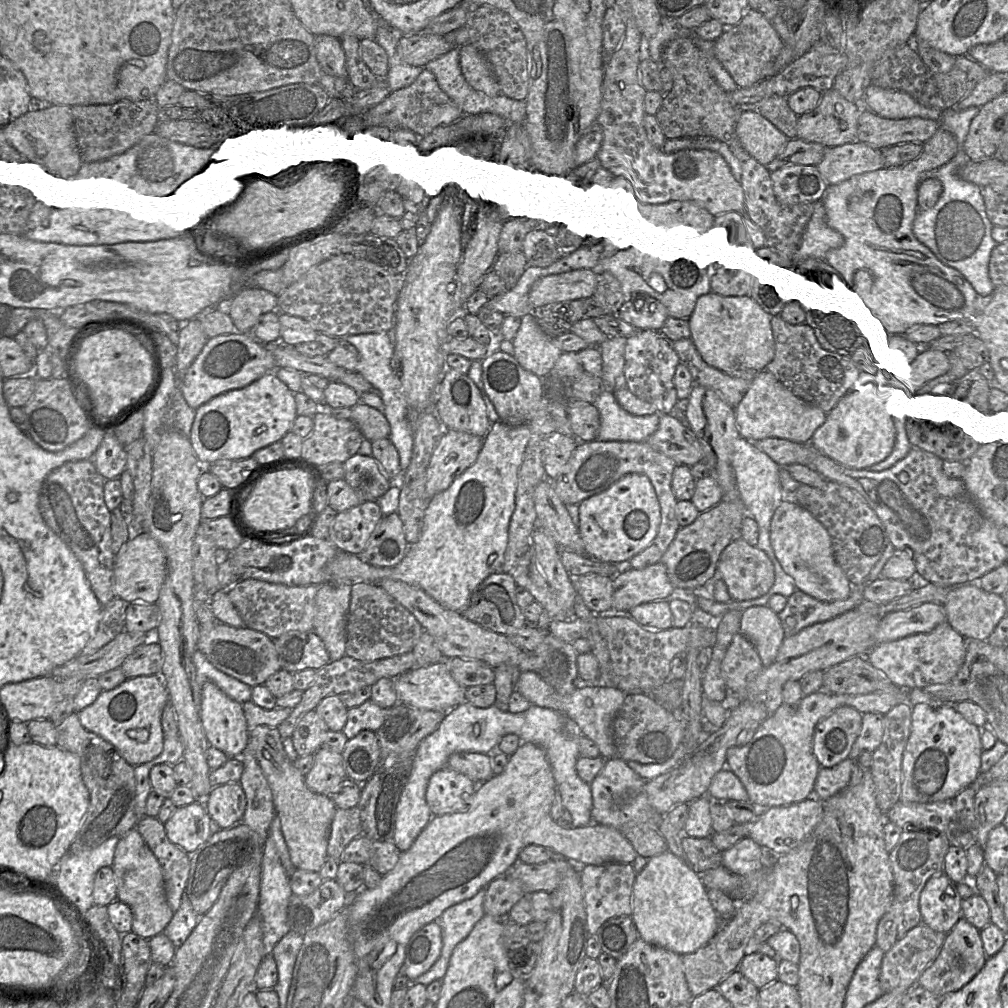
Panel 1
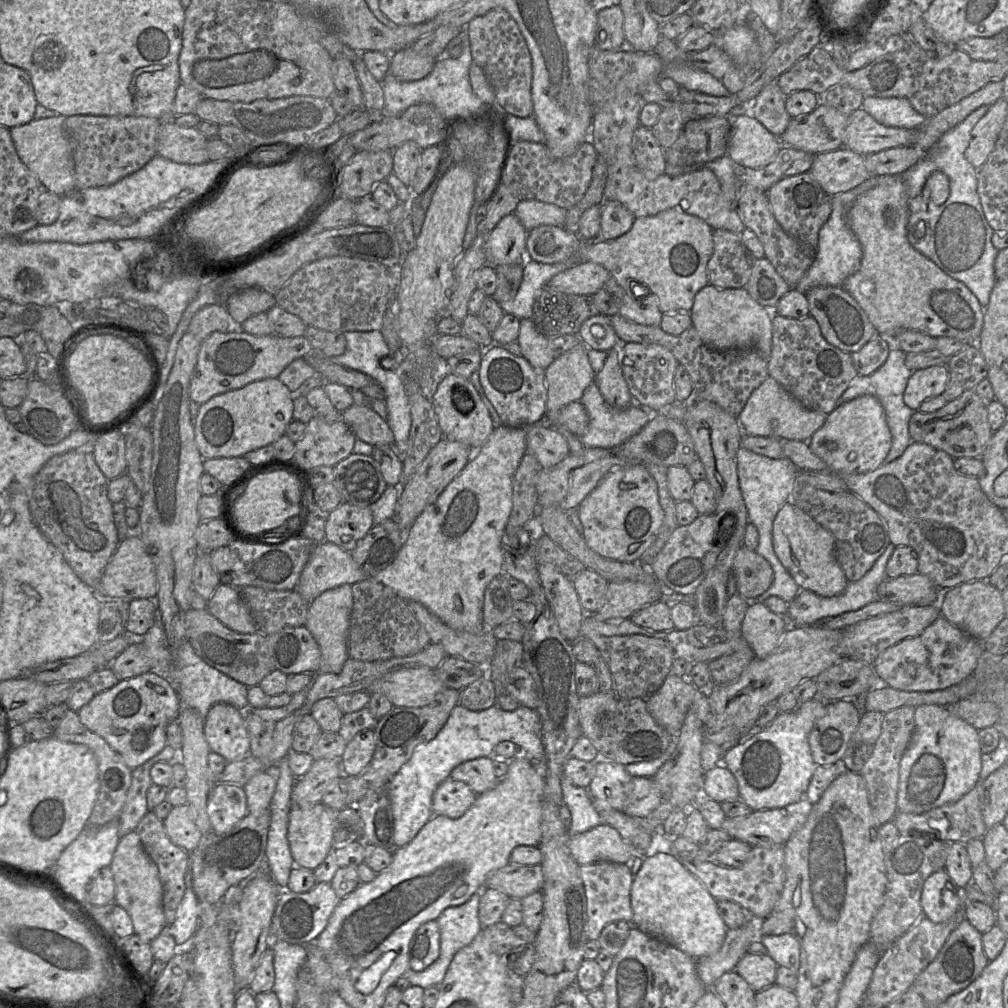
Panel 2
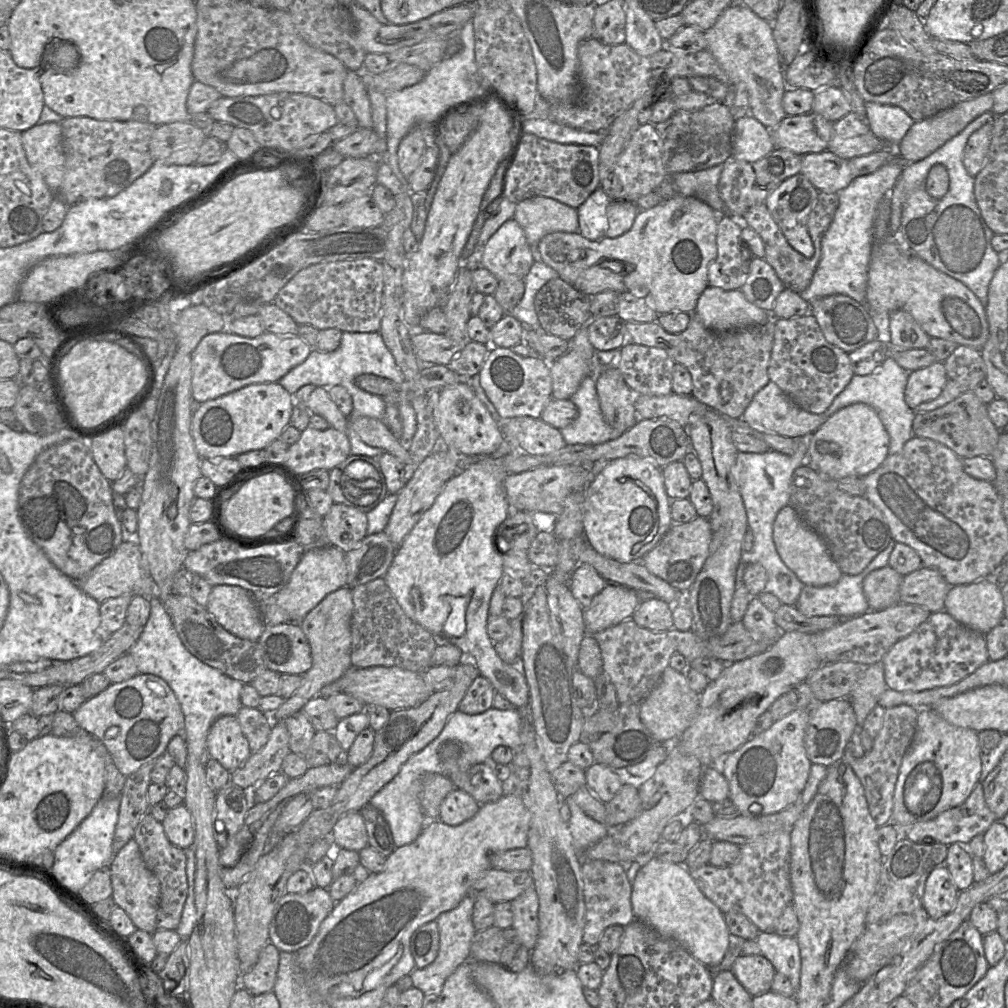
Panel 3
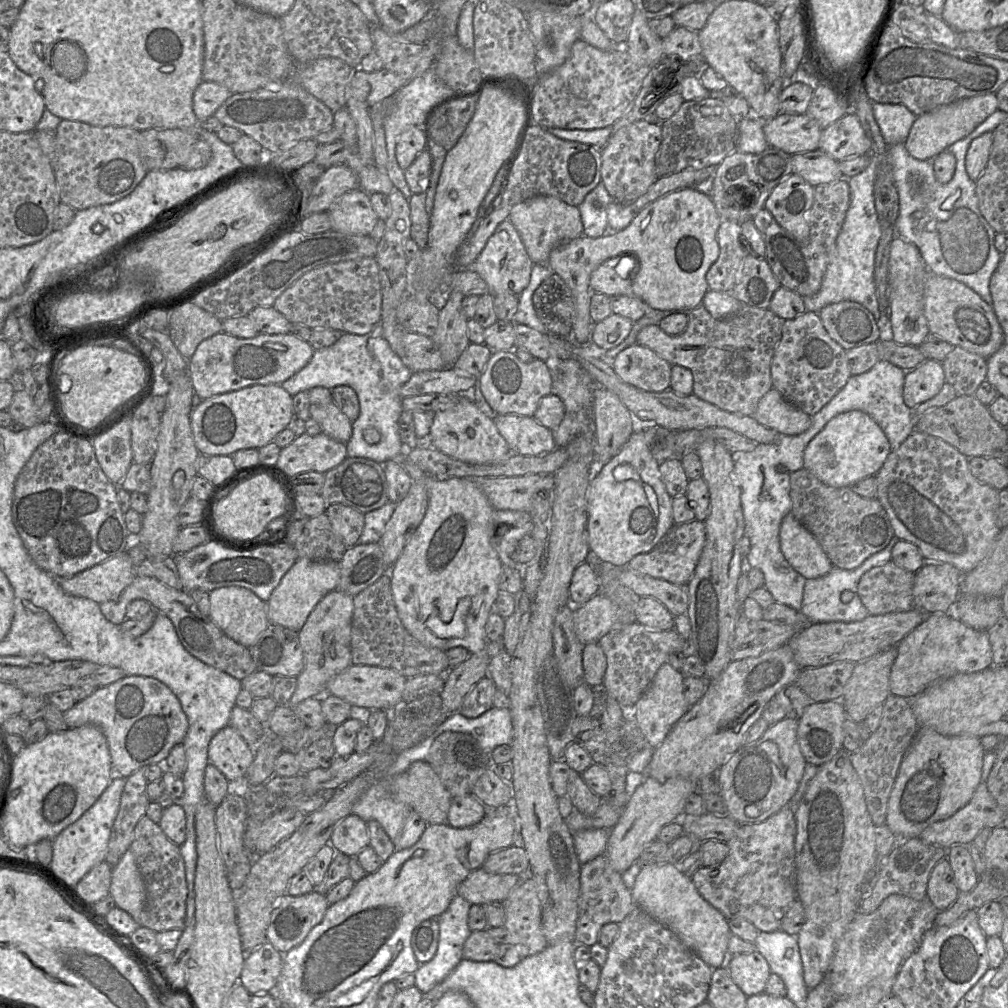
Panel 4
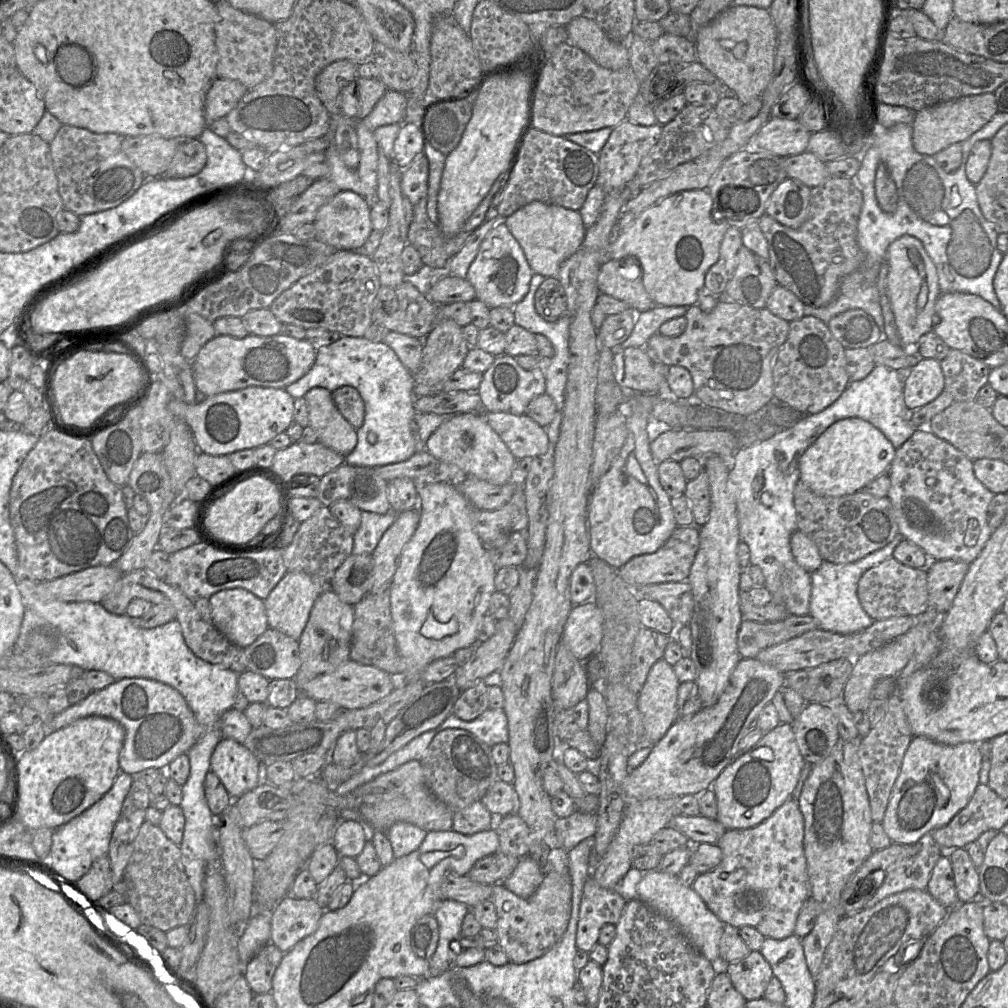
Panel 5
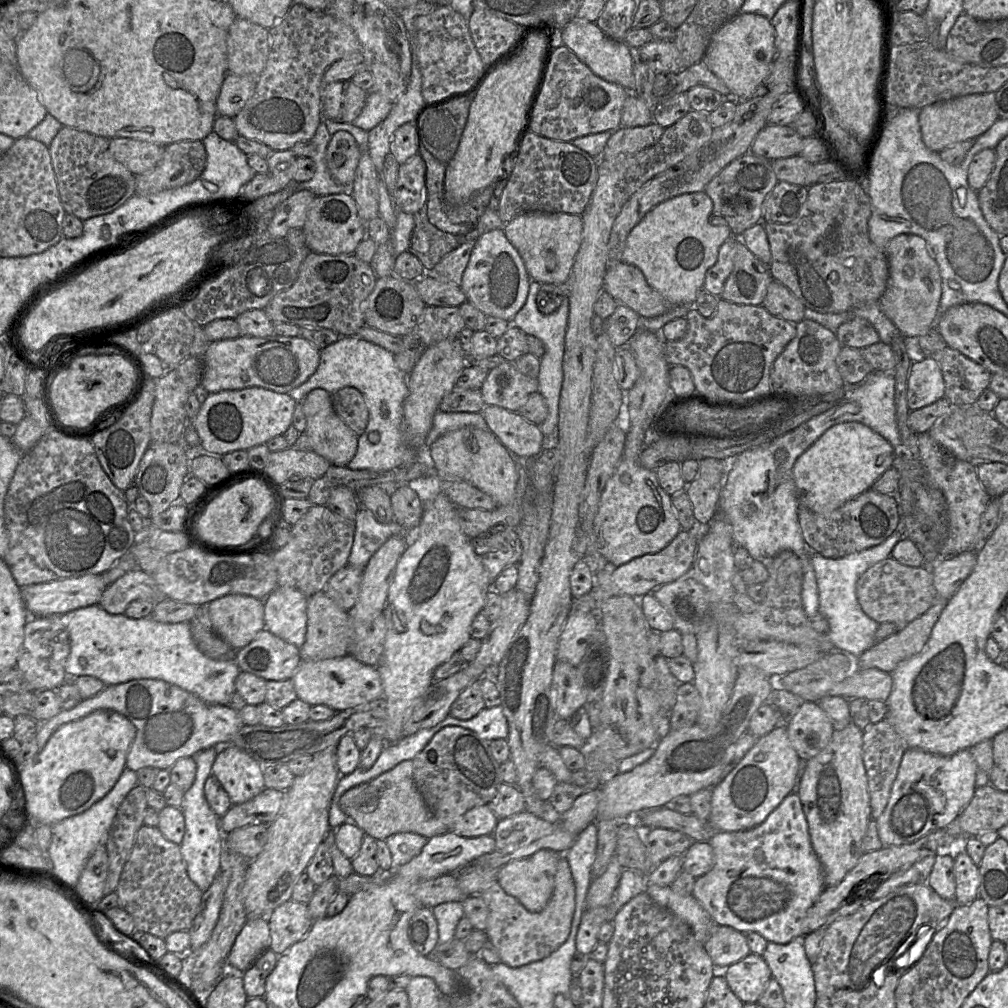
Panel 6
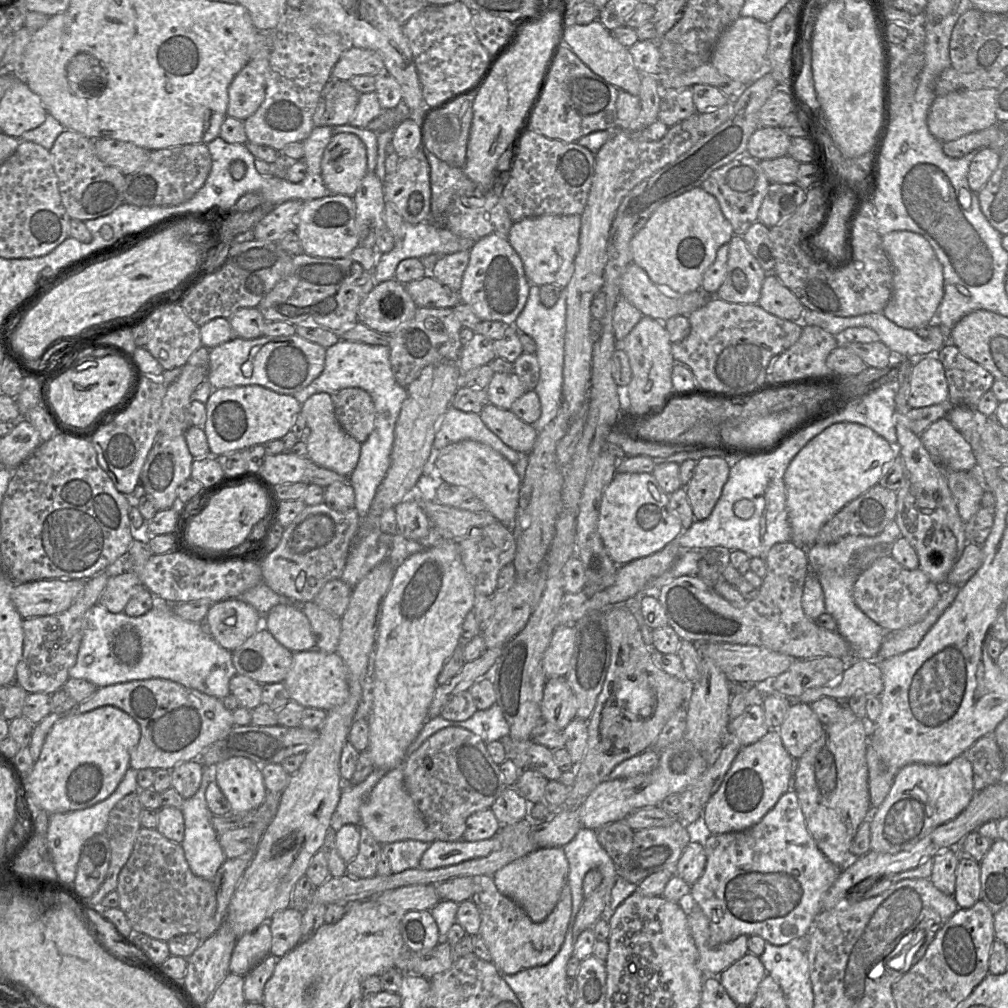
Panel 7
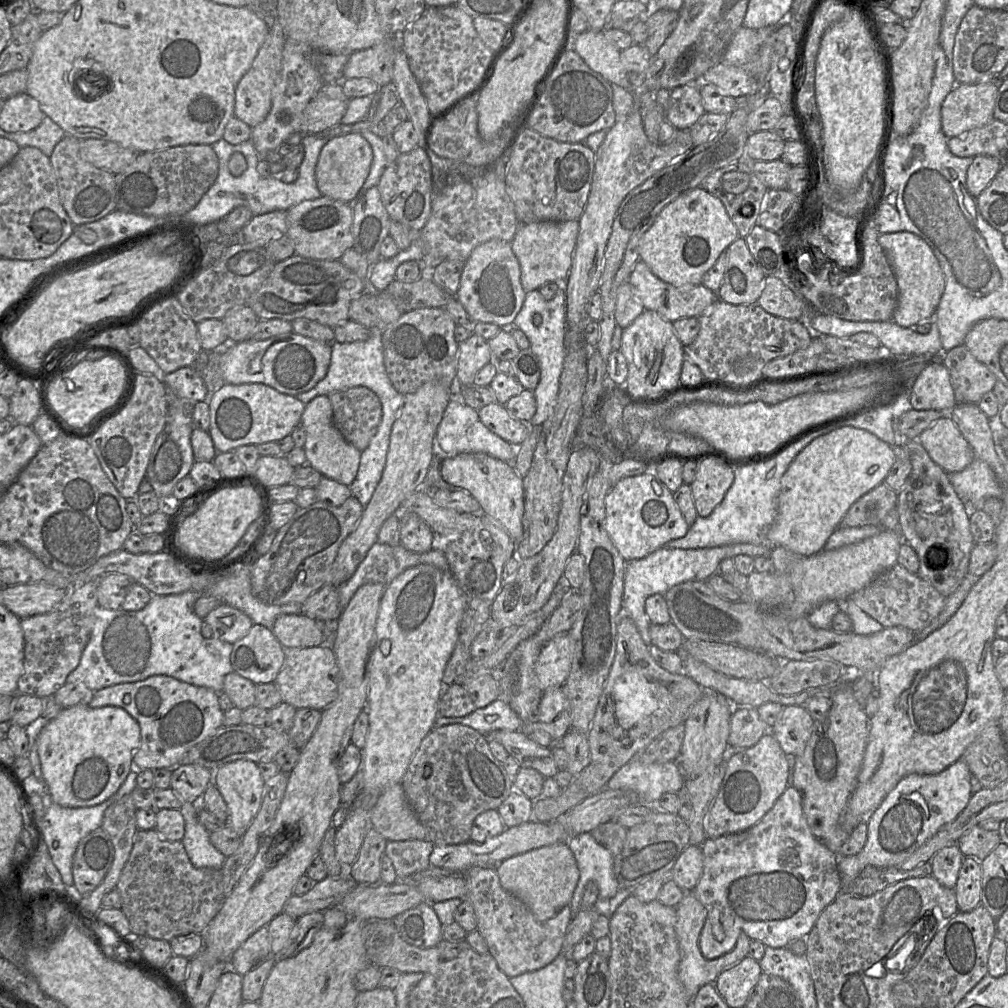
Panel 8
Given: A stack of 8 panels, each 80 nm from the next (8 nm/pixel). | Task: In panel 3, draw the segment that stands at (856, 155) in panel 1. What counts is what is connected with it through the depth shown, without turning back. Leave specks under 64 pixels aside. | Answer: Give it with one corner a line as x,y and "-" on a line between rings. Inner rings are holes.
828,150
802,156
800,173
818,190
835,193
846,188
855,178
850,159
844,159

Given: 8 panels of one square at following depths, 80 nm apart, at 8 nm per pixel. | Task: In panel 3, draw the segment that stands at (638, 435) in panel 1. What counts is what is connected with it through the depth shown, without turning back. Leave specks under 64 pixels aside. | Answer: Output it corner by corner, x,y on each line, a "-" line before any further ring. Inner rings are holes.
595,376
586,377
578,390
571,396
570,400
578,410
578,416
574,422
561,430
567,445
597,445
620,437
624,431
612,428
605,421
600,408
599,398
596,391

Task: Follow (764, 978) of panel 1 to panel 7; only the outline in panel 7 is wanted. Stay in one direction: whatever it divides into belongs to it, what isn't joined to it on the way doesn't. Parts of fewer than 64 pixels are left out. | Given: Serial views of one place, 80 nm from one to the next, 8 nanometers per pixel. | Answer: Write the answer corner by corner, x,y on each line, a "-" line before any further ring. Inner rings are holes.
749,952
725,969
718,978
738,1006
750,1006
766,975
760,958

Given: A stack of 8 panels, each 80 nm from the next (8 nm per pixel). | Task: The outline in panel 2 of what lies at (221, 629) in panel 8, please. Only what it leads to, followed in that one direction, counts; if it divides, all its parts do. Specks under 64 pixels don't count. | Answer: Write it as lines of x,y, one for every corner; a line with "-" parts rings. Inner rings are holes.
220,583
207,602
207,610
228,628
242,634
257,632
257,626
249,608
241,599
239,589

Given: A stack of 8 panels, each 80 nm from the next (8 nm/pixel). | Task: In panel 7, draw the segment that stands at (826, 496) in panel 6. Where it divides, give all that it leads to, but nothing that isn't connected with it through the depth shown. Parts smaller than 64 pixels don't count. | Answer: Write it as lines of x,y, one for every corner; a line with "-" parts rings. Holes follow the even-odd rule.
852,422
834,424
811,440
791,461
784,474
786,508
794,544
804,548
812,546
820,528
845,505
878,484
885,468
897,455
897,447
869,427

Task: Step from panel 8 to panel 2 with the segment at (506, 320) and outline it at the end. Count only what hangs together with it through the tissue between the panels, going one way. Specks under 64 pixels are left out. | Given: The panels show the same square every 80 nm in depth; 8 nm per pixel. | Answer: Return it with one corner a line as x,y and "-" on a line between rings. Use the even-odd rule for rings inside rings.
514,213
504,216
487,234
484,249
487,264
523,264
527,260
527,230

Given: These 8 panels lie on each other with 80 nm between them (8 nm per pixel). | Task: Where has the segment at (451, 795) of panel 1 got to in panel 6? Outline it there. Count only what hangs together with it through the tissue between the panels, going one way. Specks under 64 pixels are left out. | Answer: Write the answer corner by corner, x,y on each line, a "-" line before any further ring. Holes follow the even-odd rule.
487,805
474,807
455,822
453,832
465,838
491,835
498,820

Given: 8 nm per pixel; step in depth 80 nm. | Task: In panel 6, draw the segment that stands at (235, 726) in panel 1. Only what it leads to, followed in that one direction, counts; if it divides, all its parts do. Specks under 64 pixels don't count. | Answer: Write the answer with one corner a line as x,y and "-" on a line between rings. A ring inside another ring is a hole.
227,745
217,754
212,775
220,782
233,805
251,800
266,788
263,766
232,745

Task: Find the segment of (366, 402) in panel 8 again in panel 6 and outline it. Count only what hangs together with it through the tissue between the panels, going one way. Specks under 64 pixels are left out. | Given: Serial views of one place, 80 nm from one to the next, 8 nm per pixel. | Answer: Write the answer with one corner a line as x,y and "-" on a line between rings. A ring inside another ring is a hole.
344,387
331,395
336,414
358,436
363,434
369,410
362,393
354,387

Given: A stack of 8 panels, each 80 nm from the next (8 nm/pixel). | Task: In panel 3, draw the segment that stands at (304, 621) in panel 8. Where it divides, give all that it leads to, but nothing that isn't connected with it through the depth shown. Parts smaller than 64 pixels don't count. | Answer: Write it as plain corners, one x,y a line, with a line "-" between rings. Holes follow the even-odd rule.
328,545
306,549
291,574
287,585
275,594
277,604
290,616
290,622
301,623
328,594
348,585
348,567
345,552

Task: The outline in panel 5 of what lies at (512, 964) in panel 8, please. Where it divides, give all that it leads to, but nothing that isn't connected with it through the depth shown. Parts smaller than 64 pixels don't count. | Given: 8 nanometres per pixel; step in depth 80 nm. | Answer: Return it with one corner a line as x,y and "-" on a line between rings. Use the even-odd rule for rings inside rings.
569,871
547,873
529,898
523,899
507,890
503,884
492,886
490,897
497,912
495,931
498,944
509,962
523,964
546,954
564,935
572,912
572,884

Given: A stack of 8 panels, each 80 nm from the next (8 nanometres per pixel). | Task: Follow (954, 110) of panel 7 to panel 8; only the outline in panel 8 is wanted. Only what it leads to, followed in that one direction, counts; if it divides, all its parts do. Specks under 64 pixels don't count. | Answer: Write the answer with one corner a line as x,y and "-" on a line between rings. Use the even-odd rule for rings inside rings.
993,82
956,84
941,107
945,136
956,137
995,120
997,94
998,87

